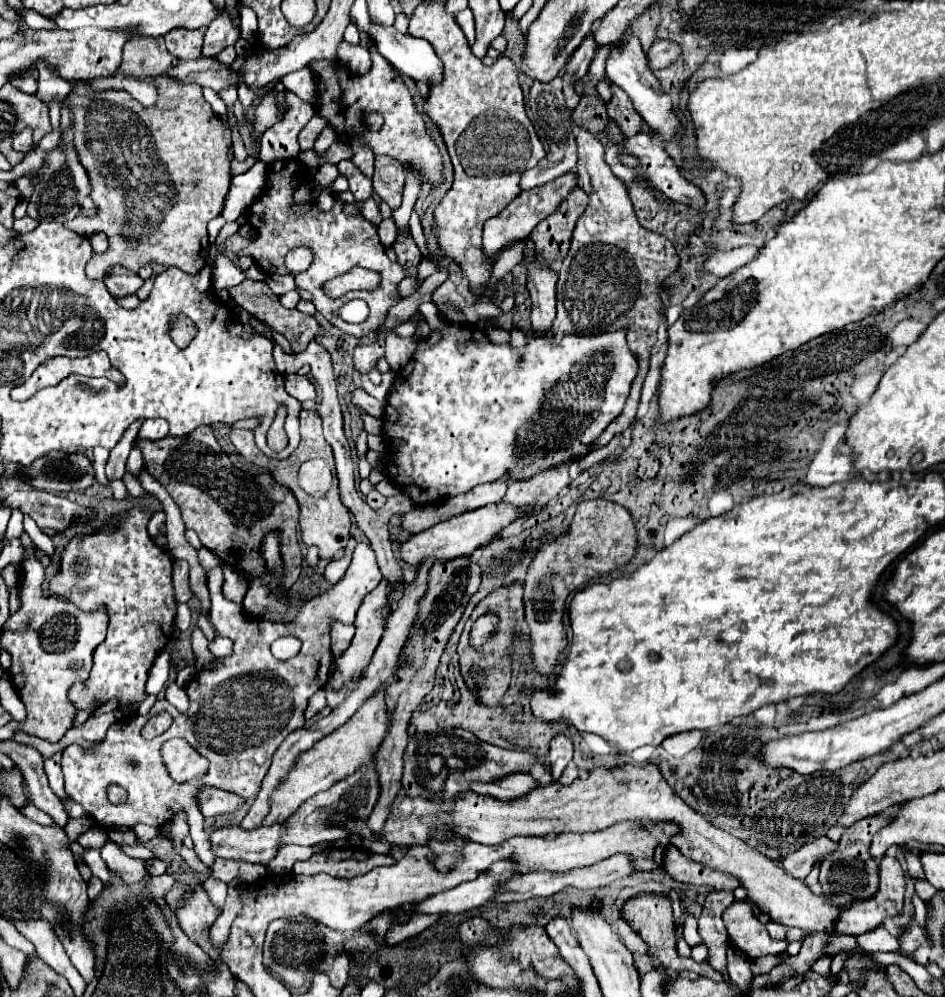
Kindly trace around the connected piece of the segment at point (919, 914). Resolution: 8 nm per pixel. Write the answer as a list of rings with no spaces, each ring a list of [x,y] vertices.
[[[917,893],[914,894],[913,897],[913,905],[915,908],[915,922],[921,926],[925,926],[925,919],[926,919],[926,906],[923,904],[922,900],[918,897]]]

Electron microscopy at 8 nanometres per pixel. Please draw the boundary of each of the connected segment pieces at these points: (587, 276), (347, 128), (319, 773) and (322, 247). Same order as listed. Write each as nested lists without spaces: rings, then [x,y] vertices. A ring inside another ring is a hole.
[[[582,129],[576,135],[576,143],[578,143],[578,163],[574,167],[574,175],[578,179],[578,187],[582,191],[588,191],[590,201],[588,201],[588,207],[584,209],[584,213],[580,215],[580,219],[576,221],[568,255],[560,263],[560,271],[558,271],[558,331],[554,335],[554,341],[560,339],[560,335],[572,333],[572,331],[576,331],[580,335],[590,335],[590,333],[600,333],[600,331],[628,329],[628,345],[636,353],[636,357],[640,359],[640,371],[634,379],[634,385],[632,385],[632,391],[630,391],[630,397],[624,405],[622,415],[618,419],[614,419],[610,423],[610,427],[596,439],[594,447],[602,447],[602,445],[608,445],[616,433],[626,431],[636,417],[642,383],[644,383],[644,377],[646,377],[648,367],[650,367],[650,351],[656,343],[658,323],[664,317],[662,315],[660,287],[656,283],[662,283],[670,273],[674,273],[678,269],[678,255],[666,237],[644,229],[636,221],[626,185],[610,171],[610,167],[604,161],[602,141],[596,135],[592,135],[590,131]]]
[[[370,45],[372,55],[372,69],[366,75],[354,75],[348,69],[340,67],[338,63],[312,63],[308,67],[318,83],[318,109],[322,117],[328,119],[328,123],[336,129],[340,137],[350,137],[358,131],[364,131],[364,141],[376,155],[390,155],[398,159],[400,163],[412,165],[424,177],[432,181],[432,185],[438,185],[442,181],[442,161],[440,151],[436,143],[428,137],[426,127],[422,123],[422,115],[416,111],[414,101],[408,93],[408,87],[404,85],[402,77],[396,73],[396,69],[376,51],[376,45]],[[372,109],[384,115],[384,127],[380,131],[368,129],[364,123],[364,111]]]
[[[382,691],[380,695],[374,695],[372,699],[368,699],[368,703],[364,703],[364,707],[360,707],[360,711],[356,711],[356,715],[348,719],[342,727],[338,727],[336,731],[320,739],[312,749],[300,753],[296,763],[288,771],[288,775],[282,777],[280,785],[270,793],[270,813],[264,817],[262,825],[274,825],[284,821],[308,797],[320,791],[326,791],[328,787],[332,787],[332,783],[352,775],[352,771],[368,763],[368,759],[372,759],[372,755],[376,753],[376,747],[380,745],[380,741],[384,739],[388,731],[386,711],[388,709],[384,705],[384,691]]]
[[[270,169],[268,177],[266,177],[266,187],[262,191],[262,195],[248,207],[248,223],[254,229],[254,237],[250,241],[250,245],[242,251],[238,251],[236,255],[248,255],[254,259],[254,263],[264,271],[272,275],[272,265],[276,267],[276,273],[280,275],[288,275],[290,271],[284,267],[284,257],[292,247],[300,247],[306,245],[310,249],[314,249],[314,263],[310,265],[310,269],[306,269],[304,273],[296,273],[296,285],[298,289],[306,289],[312,293],[312,303],[314,307],[320,311],[320,315],[324,315],[334,327],[342,329],[344,333],[354,335],[356,339],[368,335],[374,327],[378,327],[384,319],[386,313],[392,305],[396,305],[400,301],[396,285],[402,281],[404,277],[404,269],[390,261],[386,255],[384,245],[378,239],[378,227],[374,223],[370,223],[368,219],[364,219],[362,215],[346,215],[344,213],[344,205],[346,201],[340,201],[338,197],[334,197],[334,207],[324,213],[320,211],[318,203],[310,201],[310,203],[294,203],[294,191],[306,181],[306,173],[302,175],[294,175],[294,171],[286,171],[286,169]],[[354,267],[364,267],[370,271],[376,271],[380,275],[380,285],[374,291],[350,291],[346,295],[342,295],[340,299],[330,299],[324,295],[322,291],[322,283],[348,273]],[[350,299],[364,299],[370,307],[370,315],[364,323],[352,325],[342,321],[336,311],[340,309],[340,305],[344,305]]]

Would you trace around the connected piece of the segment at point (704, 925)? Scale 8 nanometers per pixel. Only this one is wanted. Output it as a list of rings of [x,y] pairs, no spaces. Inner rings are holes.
[[[714,891],[714,899],[706,899],[702,915],[698,919],[698,925],[700,925],[698,931],[704,939],[704,945],[708,947],[708,963],[724,975],[724,981],[728,981],[728,975],[726,975],[728,933],[724,931],[722,913],[724,913],[724,907],[728,907],[728,903],[732,901],[734,897],[730,893],[724,895],[724,891]],[[716,893],[720,893],[720,897],[716,897]]]

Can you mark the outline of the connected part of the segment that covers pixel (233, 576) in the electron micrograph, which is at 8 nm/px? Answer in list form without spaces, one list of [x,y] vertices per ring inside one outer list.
[[[224,565],[224,593],[230,595],[230,599],[236,599],[236,603],[242,603],[244,599],[244,591],[248,591],[248,585],[244,581],[244,577],[240,573],[236,573],[230,565]]]

